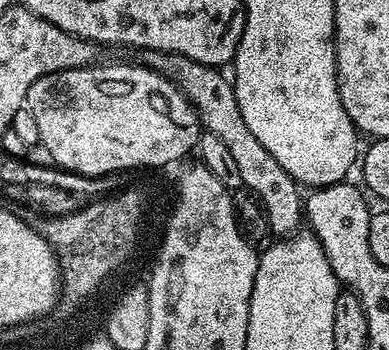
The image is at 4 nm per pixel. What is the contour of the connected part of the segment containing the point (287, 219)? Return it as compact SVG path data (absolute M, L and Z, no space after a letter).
M144 48L138 53L137 60L144 68L160 72L166 80L173 81L183 91L184 98L195 107L195 112L199 115L202 131L221 138L224 146L233 153L243 188L255 192L256 198L263 203L267 224L276 232L274 235L279 238L292 235L305 216L305 204L301 196L299 200L300 185L289 174L285 174L281 166L277 166L277 158L273 158L273 154L269 154L269 150L257 142L257 137L249 134L249 126L245 126L245 118L241 118L241 106L237 106L234 83L228 77L226 80L219 68L193 62L193 58L185 58L181 54Z

